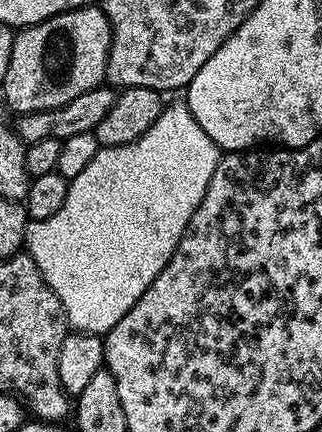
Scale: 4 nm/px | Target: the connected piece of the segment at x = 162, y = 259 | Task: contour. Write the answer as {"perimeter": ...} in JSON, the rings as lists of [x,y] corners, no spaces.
{"perimeter":[[[159,115],[142,137],[135,138],[134,141],[127,142],[126,145],[112,145],[99,148],[94,154],[94,158],[75,177],[69,178],[66,186],[66,194],[62,200],[62,206],[57,209],[52,216],[45,217],[42,221],[35,221],[25,230],[24,245],[28,250],[28,256],[34,262],[35,268],[41,274],[42,280],[48,286],[51,294],[62,304],[62,313],[66,316],[69,328],[74,331],[81,331],[91,335],[105,335],[110,332],[110,328],[127,313],[138,301],[138,296],[150,286],[154,277],[161,271],[166,263],[166,258],[174,252],[174,246],[179,237],[182,236],[183,229],[190,222],[190,216],[194,213],[194,208],[198,206],[198,201],[205,191],[206,185],[210,181],[210,175],[216,164],[216,153],[209,141],[202,136],[201,132],[193,131],[187,137],[181,137],[176,130],[170,126],[170,121],[165,115]]]}

